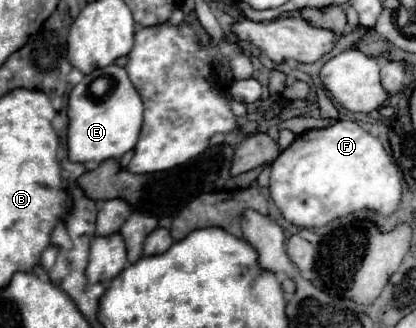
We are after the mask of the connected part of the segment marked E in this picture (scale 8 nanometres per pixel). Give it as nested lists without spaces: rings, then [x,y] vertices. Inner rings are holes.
[[[107,66],[95,70],[93,74],[85,76],[69,94],[67,102],[67,116],[69,116],[69,132],[67,132],[67,150],[71,162],[103,162],[103,160],[119,160],[125,152],[133,150],[135,140],[139,138],[139,128],[143,124],[143,102],[133,88],[125,68],[121,66]],[[97,76],[107,76],[113,80],[111,92],[103,98],[93,98],[89,94],[89,84]]]

